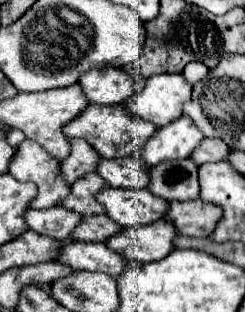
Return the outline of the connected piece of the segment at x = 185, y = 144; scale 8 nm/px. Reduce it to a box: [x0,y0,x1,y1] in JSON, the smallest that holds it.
[138,115,204,167]

